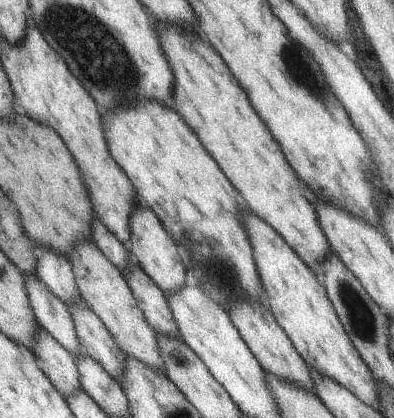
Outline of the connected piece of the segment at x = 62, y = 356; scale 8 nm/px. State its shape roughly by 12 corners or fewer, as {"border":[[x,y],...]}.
{"border":[[44,328],[32,351],[65,399],[81,389],[75,357]]}

